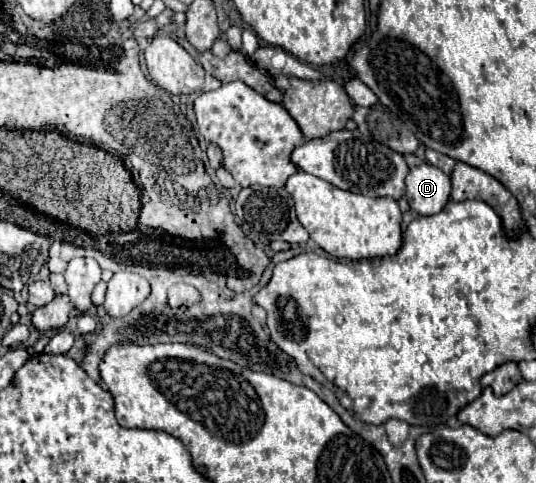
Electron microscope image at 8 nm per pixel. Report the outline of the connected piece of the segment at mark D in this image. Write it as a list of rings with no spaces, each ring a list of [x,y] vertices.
[[[435,165],[413,167],[405,179],[405,195],[419,215],[439,213],[451,195],[451,179]]]

